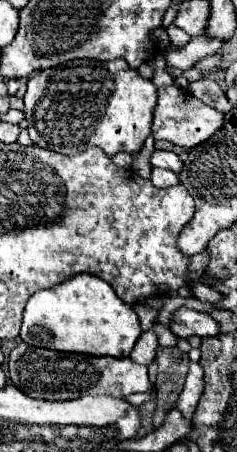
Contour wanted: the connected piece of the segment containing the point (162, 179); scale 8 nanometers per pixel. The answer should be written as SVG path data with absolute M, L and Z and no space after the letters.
M152 169L150 181L152 181L152 185L156 185L160 189L168 189L172 185L178 185L176 173L174 171L168 171L168 169Z

